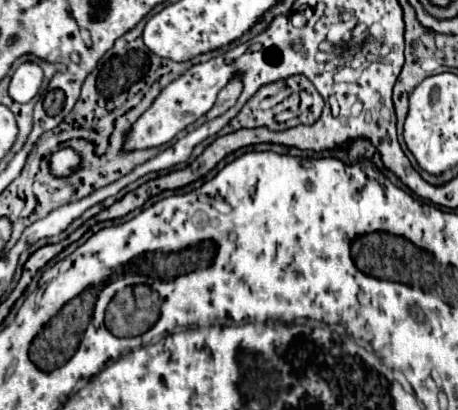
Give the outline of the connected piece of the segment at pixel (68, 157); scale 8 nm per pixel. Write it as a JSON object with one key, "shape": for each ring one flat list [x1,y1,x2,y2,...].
{"shape":[[62,149,52,155,52,171,54,175,70,175,72,169,78,167,78,155,72,149]]}

